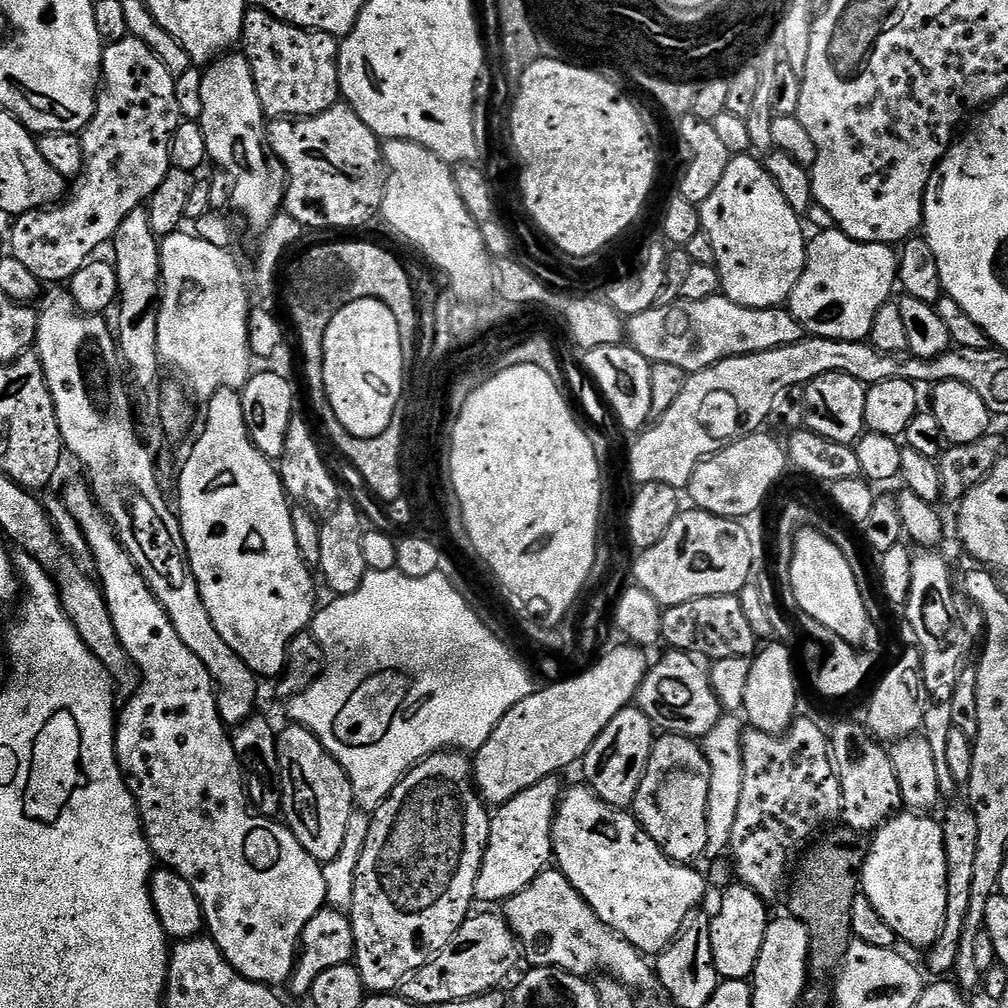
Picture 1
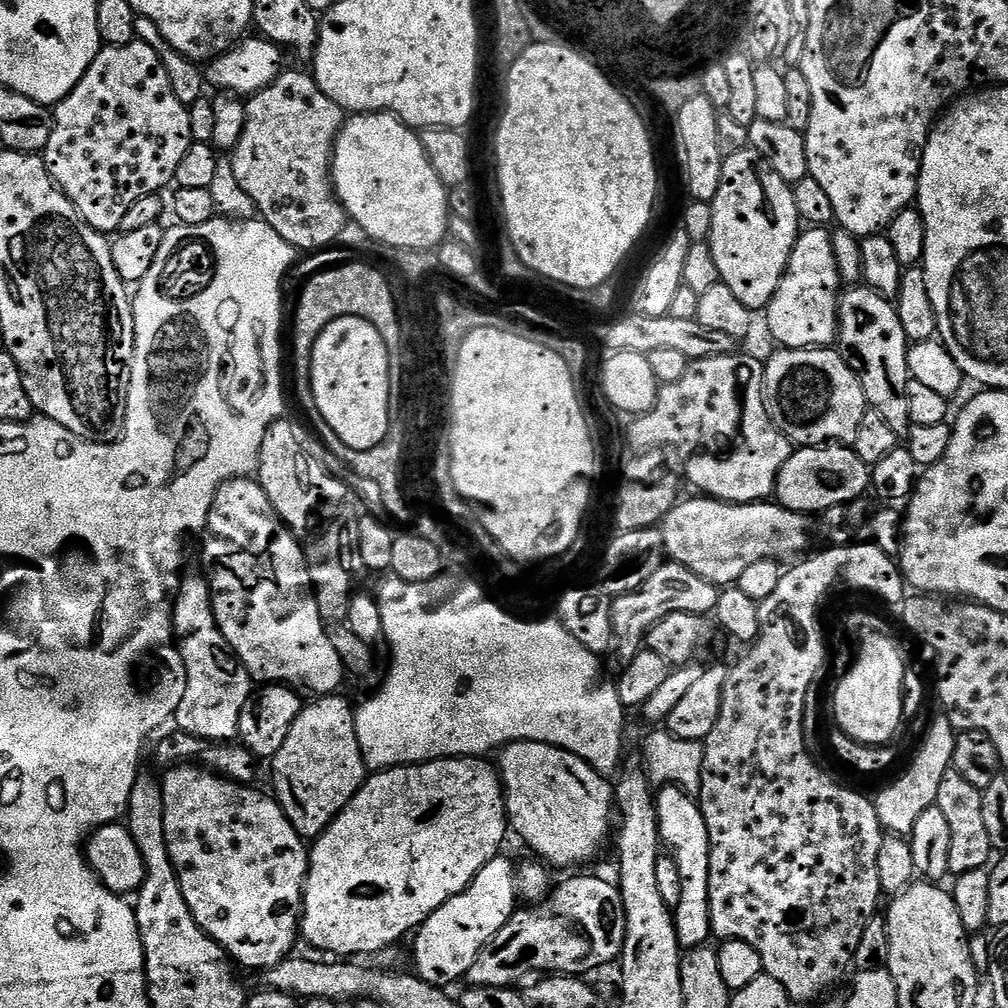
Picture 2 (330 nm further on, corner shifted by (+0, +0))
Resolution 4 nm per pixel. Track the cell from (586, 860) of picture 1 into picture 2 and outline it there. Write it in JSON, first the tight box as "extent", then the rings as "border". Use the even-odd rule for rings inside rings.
{"extent":[498,740,614,868],"border":[[[518,740],[515,744],[507,745],[500,754],[498,771],[504,786],[504,806],[508,810],[511,831],[517,832],[541,856],[537,857],[549,865],[552,863],[568,868],[571,864],[590,863],[603,850],[604,843],[610,840],[608,823],[614,820],[613,785],[582,758],[553,744]]]}

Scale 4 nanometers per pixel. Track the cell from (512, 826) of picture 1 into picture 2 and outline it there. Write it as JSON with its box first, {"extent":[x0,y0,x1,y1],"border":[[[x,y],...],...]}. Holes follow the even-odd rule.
{"extent":[412,854,518,989],"border":[[[501,854],[486,862],[465,892],[438,906],[438,910],[420,925],[414,936],[416,945],[412,948],[412,956],[416,959],[415,975],[421,980],[443,989],[455,980],[463,981],[480,951],[518,911],[518,868],[506,856]]]}

